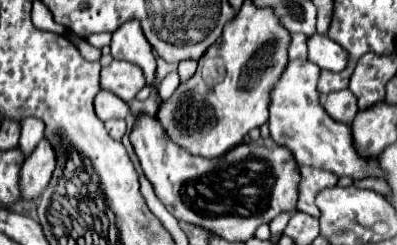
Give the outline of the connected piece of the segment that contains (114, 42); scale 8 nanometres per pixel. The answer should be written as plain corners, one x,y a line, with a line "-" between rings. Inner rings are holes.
131,18
129,22
123,22
111,38
111,56
115,60
129,60
145,72
147,86
151,86
155,76
155,54
141,30
141,22

